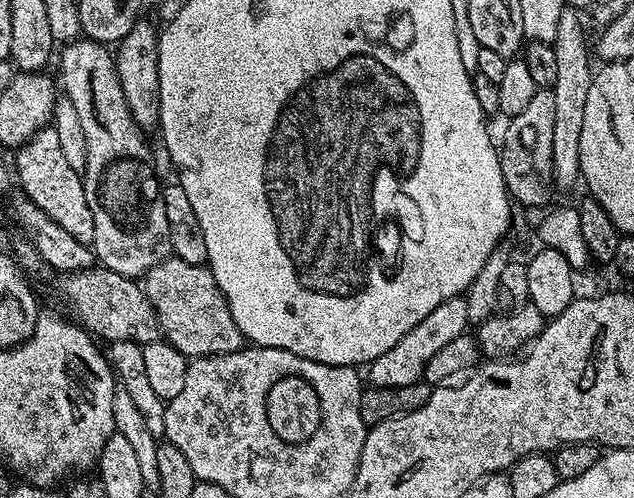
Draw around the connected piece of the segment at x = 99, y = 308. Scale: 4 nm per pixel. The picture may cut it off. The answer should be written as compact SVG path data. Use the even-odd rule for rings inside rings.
M95 264L88 270L65 275L61 281L66 306L74 313L73 321L95 339L106 344L116 340L132 340L143 344L159 341L158 317L148 296L135 279Z

